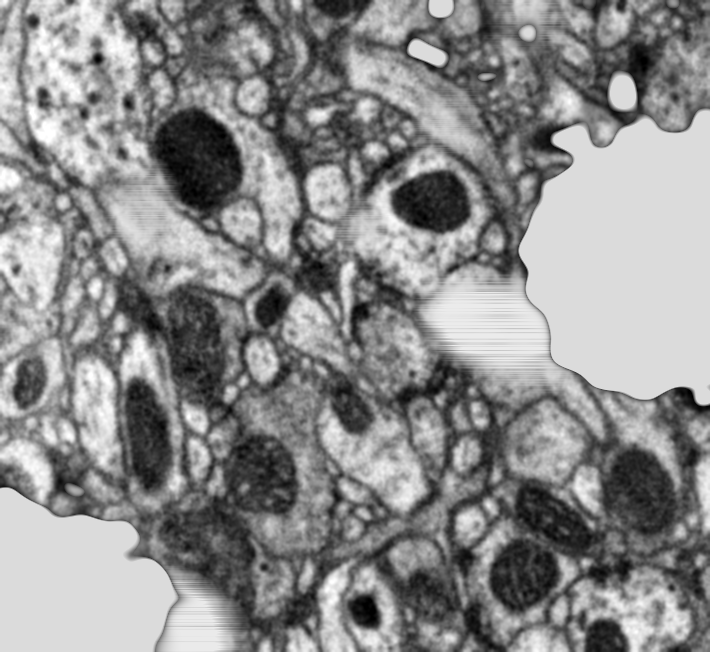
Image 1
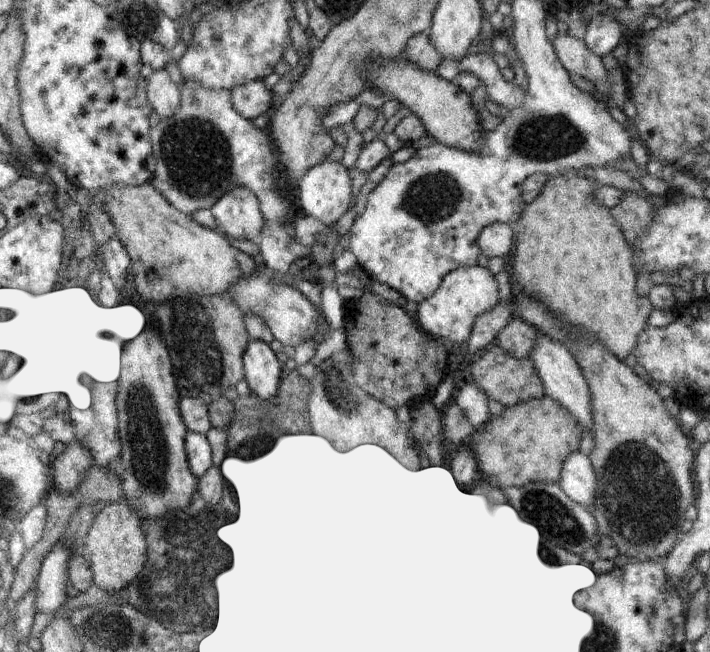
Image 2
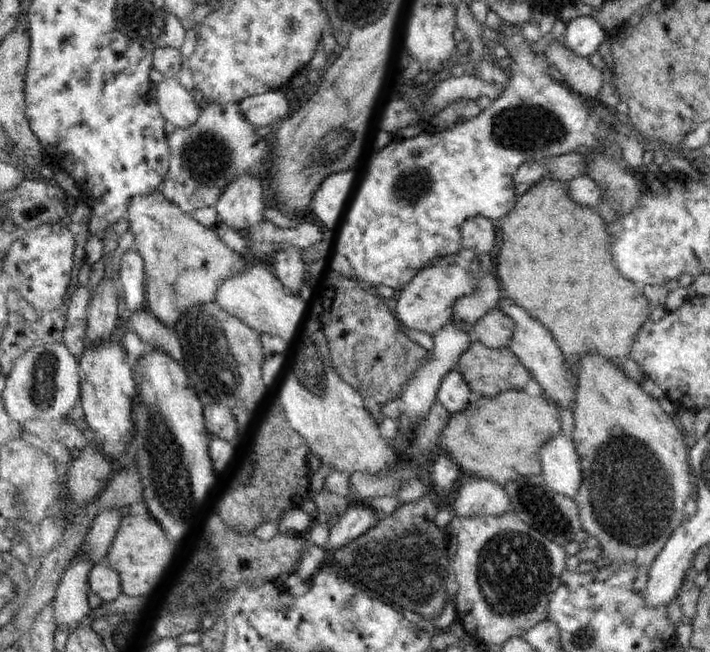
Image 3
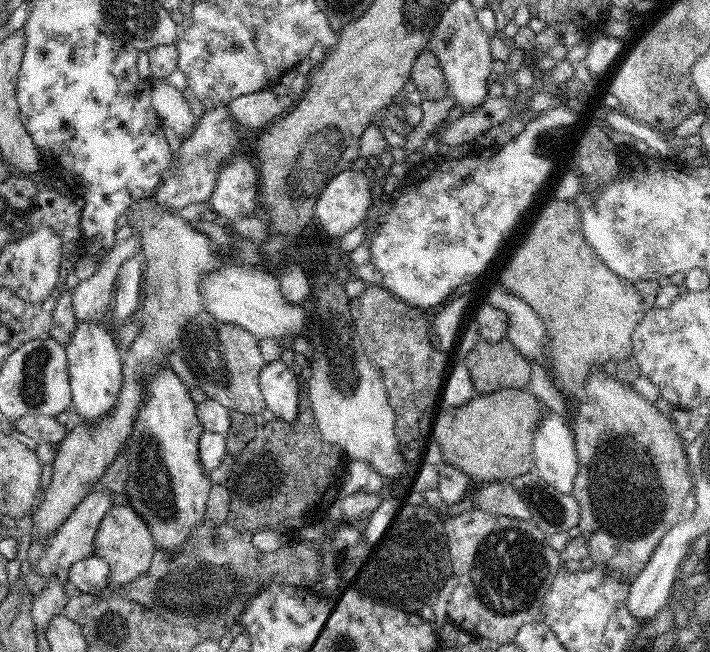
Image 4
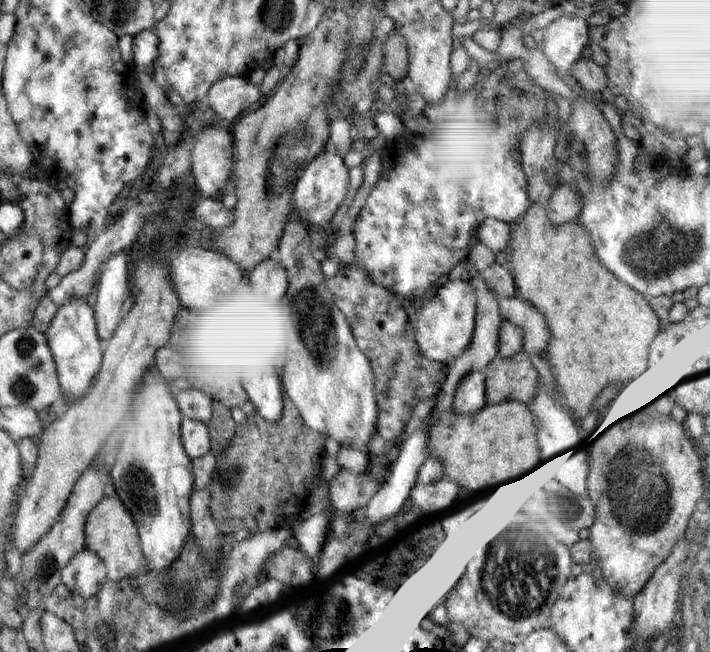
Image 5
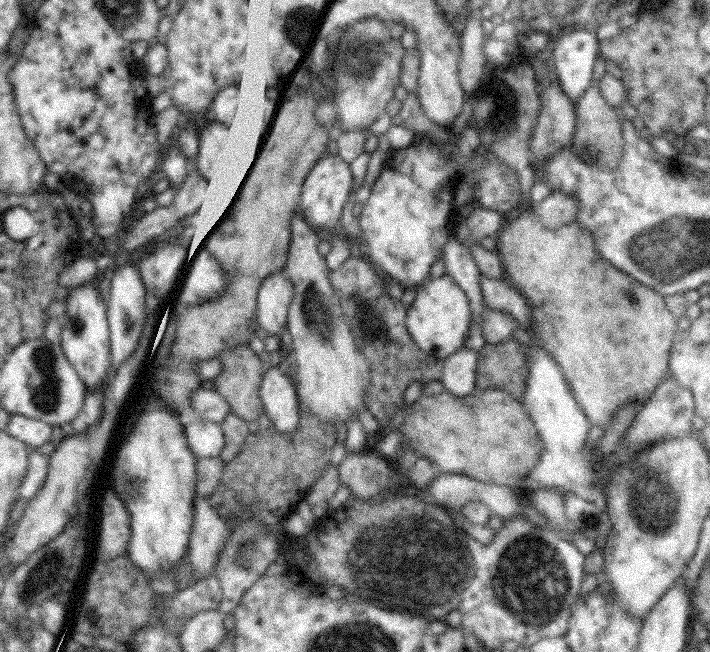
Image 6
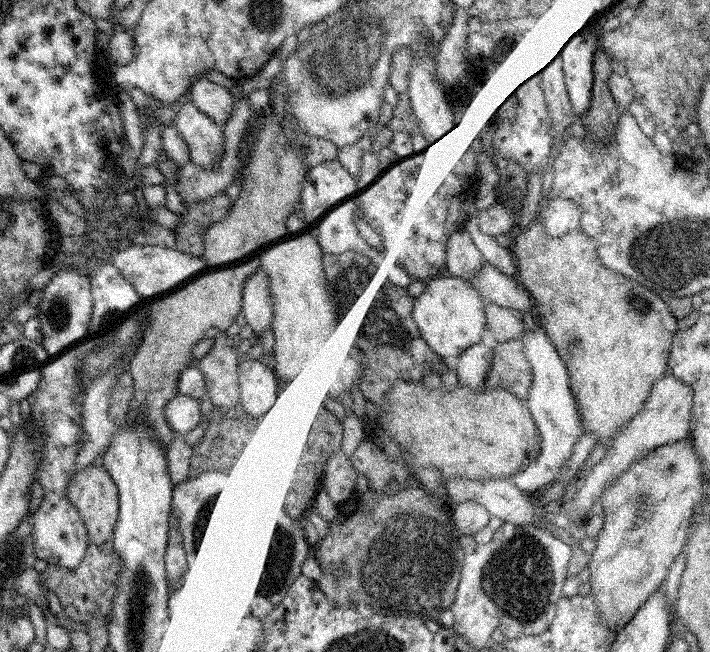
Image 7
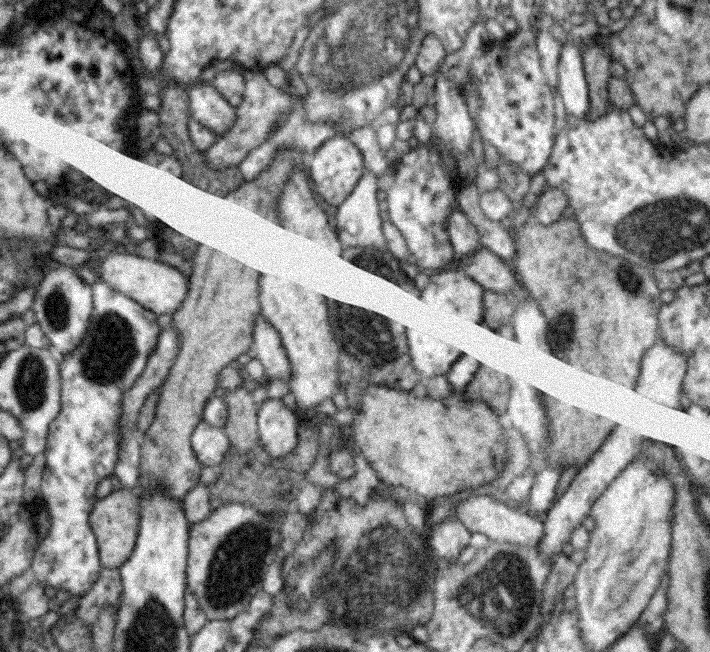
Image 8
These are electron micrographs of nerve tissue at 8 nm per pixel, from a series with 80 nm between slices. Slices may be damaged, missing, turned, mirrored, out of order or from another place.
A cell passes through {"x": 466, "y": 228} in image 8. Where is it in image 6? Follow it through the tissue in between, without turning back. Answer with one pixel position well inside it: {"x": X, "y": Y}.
{"x": 459, "y": 265}

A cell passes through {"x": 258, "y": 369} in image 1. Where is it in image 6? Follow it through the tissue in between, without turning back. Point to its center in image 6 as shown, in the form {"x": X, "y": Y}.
{"x": 280, "y": 396}

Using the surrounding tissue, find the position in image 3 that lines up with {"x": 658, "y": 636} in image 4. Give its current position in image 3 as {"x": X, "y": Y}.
{"x": 664, "y": 640}

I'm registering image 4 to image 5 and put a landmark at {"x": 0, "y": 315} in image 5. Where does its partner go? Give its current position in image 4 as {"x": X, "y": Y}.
{"x": 12, "y": 323}

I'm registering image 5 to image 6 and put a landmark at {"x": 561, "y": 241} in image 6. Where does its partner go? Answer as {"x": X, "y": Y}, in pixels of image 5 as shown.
{"x": 558, "y": 245}

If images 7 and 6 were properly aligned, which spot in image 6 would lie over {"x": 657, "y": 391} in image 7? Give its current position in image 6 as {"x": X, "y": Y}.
{"x": 658, "y": 389}

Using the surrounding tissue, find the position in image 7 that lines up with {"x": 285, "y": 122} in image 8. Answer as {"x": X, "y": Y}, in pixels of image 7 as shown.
{"x": 269, "y": 142}

